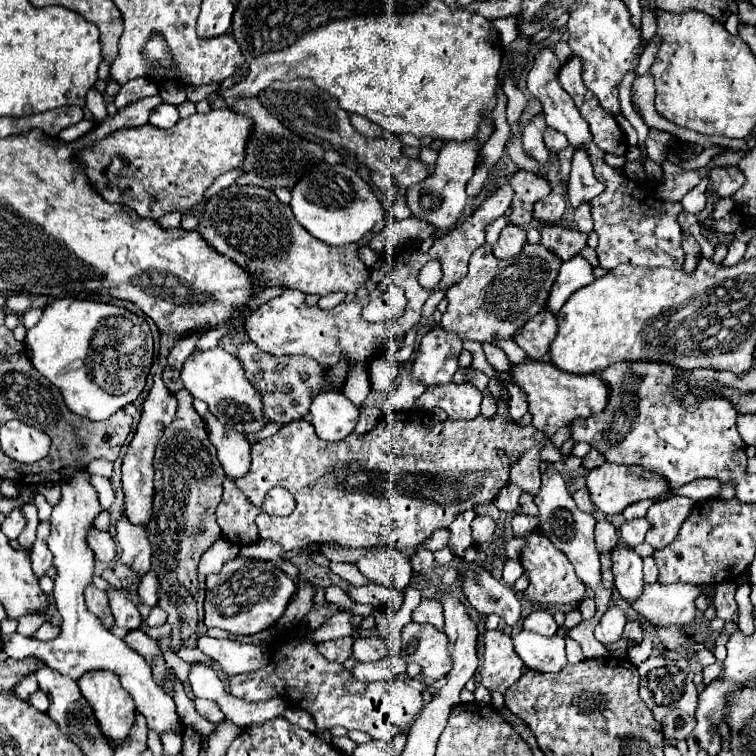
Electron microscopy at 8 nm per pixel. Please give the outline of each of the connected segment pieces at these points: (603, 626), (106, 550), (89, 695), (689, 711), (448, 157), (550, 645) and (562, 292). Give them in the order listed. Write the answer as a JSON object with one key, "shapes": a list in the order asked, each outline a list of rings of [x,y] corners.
{"shapes":[[[[609,606],[607,612],[603,614],[601,622],[599,622],[597,628],[595,628],[595,638],[597,638],[601,644],[605,644],[605,646],[615,644],[615,642],[621,638],[621,634],[623,634],[625,622],[627,622],[627,620],[625,620],[623,612],[621,612],[617,606]]],[[[91,528],[87,542],[89,542],[89,548],[95,552],[95,558],[99,562],[107,562],[107,564],[115,562],[115,556],[117,556],[115,550],[117,548],[115,548],[115,542],[113,542],[109,532],[99,532],[99,530]]],[[[105,670],[87,672],[85,676],[81,676],[81,680],[77,680],[77,684],[81,688],[81,694],[93,706],[101,732],[115,746],[119,746],[121,740],[125,740],[135,718],[133,698],[129,696],[129,692],[125,692],[121,684],[117,684],[117,676]]],[[[651,656],[643,664],[639,664],[637,670],[641,676],[639,696],[651,708],[655,720],[663,726],[665,738],[667,740],[685,740],[697,724],[695,712],[697,712],[697,704],[699,704],[699,692],[693,682],[695,672],[689,668],[689,662],[683,658],[669,660],[663,656]]],[[[485,124],[481,128],[481,136],[477,140],[467,140],[463,144],[457,144],[457,142],[445,142],[445,146],[441,148],[439,152],[439,158],[435,162],[435,170],[433,174],[423,182],[423,184],[417,184],[417,186],[411,186],[405,194],[405,200],[407,200],[407,206],[411,208],[413,216],[433,224],[437,230],[451,230],[459,216],[463,214],[463,208],[465,208],[465,202],[467,202],[467,194],[465,194],[465,184],[467,180],[473,176],[473,170],[475,170],[475,160],[479,156],[479,148],[489,140],[489,136],[493,134],[493,128],[489,124]]],[[[521,630],[513,634],[513,644],[517,654],[525,660],[525,666],[539,672],[551,672],[557,674],[561,668],[565,668],[567,656],[565,656],[565,638],[563,636],[537,636],[535,632]]],[[[577,254],[573,256],[573,260],[563,262],[559,268],[559,276],[553,284],[547,308],[551,312],[559,312],[559,308],[565,304],[565,300],[569,300],[573,292],[577,292],[583,286],[589,286],[593,280],[593,266],[587,262],[587,258]]]]}

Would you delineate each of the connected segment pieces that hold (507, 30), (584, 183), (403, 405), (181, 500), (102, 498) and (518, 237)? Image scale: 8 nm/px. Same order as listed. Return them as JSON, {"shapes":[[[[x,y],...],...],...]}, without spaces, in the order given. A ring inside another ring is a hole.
{"shapes":[[[[515,16],[495,18],[495,20],[491,20],[491,24],[497,28],[503,46],[509,46],[509,44],[517,38],[517,34],[519,34],[519,32],[517,32],[517,18],[515,18]]],[[[577,148],[573,154],[573,168],[571,168],[571,180],[569,180],[571,208],[577,208],[583,200],[593,200],[601,196],[603,188],[605,186],[593,174],[589,154],[585,152],[585,148]]],[[[417,352],[409,358],[409,362],[405,364],[405,370],[401,374],[401,382],[397,386],[397,390],[387,398],[385,402],[385,410],[387,412],[403,412],[403,410],[411,410],[417,402],[417,398],[425,392],[425,386],[421,386],[419,382],[413,382],[409,372],[411,372],[411,364],[415,360]]],[[[181,390],[175,396],[179,400],[177,416],[171,422],[171,426],[165,428],[165,434],[159,440],[157,452],[155,452],[155,502],[153,502],[151,524],[147,526],[149,528],[149,540],[151,540],[151,546],[153,546],[151,568],[157,572],[159,580],[161,580],[157,606],[161,606],[167,612],[167,622],[173,628],[171,642],[169,642],[171,652],[175,652],[175,648],[179,648],[179,646],[185,646],[189,636],[193,636],[195,630],[197,630],[197,608],[195,608],[195,600],[197,600],[197,594],[199,594],[197,564],[199,564],[203,552],[209,550],[211,544],[221,538],[221,528],[215,520],[217,518],[215,510],[221,502],[223,480],[225,480],[225,470],[217,462],[217,450],[211,448],[213,444],[209,440],[205,420],[193,408],[193,396],[187,390]]],[[[93,476],[93,478],[91,478],[91,484],[93,484],[93,486],[97,488],[97,492],[99,492],[99,502],[101,502],[103,510],[107,510],[107,508],[111,506],[111,502],[113,502],[113,488],[111,488],[109,480],[107,480],[107,478],[101,478],[101,476]]],[[[505,226],[499,242],[493,246],[493,254],[497,258],[513,258],[517,254],[521,254],[521,246],[527,242],[527,234],[523,228],[519,226]]]]}

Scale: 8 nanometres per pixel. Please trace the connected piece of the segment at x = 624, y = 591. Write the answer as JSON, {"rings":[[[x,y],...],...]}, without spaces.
{"rings":[[[625,544],[613,550],[613,574],[615,586],[625,600],[637,600],[643,592],[643,560]]]}

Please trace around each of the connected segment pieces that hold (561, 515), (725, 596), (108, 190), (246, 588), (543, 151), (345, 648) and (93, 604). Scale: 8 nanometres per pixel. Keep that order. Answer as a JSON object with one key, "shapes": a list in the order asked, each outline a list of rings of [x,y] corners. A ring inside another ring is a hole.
{"shapes":[[[[553,464],[541,466],[541,482],[543,482],[541,492],[535,496],[535,504],[539,506],[541,532],[545,532],[545,536],[549,536],[549,540],[571,560],[581,582],[597,590],[601,586],[601,562],[599,562],[599,552],[593,538],[595,518],[577,508],[571,492],[567,490],[567,484],[563,482],[561,474],[557,472]]],[[[723,582],[715,588],[715,598],[713,598],[713,608],[719,618],[725,622],[735,620],[737,616],[737,604],[735,604],[735,584],[733,582]]],[[[211,110],[207,114],[191,114],[181,118],[173,128],[159,130],[151,124],[139,128],[125,128],[113,132],[109,138],[99,140],[93,148],[79,154],[81,162],[87,166],[87,176],[97,192],[107,202],[117,202],[133,208],[139,216],[159,220],[163,214],[171,210],[185,212],[203,200],[205,190],[213,184],[221,174],[237,168],[245,160],[245,142],[249,142],[253,120],[249,116],[241,116],[233,110]]],[[[235,558],[229,560],[221,572],[207,576],[207,594],[205,594],[205,626],[221,628],[231,634],[257,634],[279,620],[291,596],[295,594],[295,582],[281,572],[273,562],[253,560],[253,558]]],[[[543,114],[535,116],[523,130],[523,150],[535,158],[537,162],[541,162],[543,166],[549,164],[549,160],[553,158],[549,148],[545,148],[545,142],[543,142],[543,132],[545,132],[547,124],[545,124],[545,118]]],[[[345,636],[345,638],[339,638],[339,640],[329,640],[329,642],[319,642],[317,644],[317,650],[331,662],[339,662],[343,664],[345,660],[351,658],[351,652],[353,652],[353,636]]],[[[91,584],[89,588],[85,588],[85,602],[87,602],[89,612],[93,612],[101,620],[101,624],[105,628],[111,628],[115,624],[111,608],[109,608],[109,598],[107,598],[105,590],[99,590],[99,588],[95,588]]]]}

